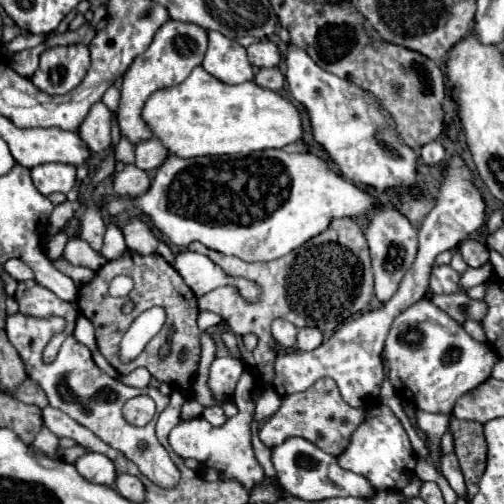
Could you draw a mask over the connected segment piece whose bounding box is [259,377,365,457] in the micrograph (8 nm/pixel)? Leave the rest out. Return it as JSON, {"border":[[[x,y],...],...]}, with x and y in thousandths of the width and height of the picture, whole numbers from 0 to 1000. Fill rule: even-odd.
{"border":[[[645,748],[645,752],[633,752],[609,776],[562,788],[554,815],[546,823],[538,823],[514,851],[514,871],[522,875],[526,887],[542,891],[577,867],[601,867],[601,871],[625,879],[645,899],[669,907],[692,883],[696,859],[704,855],[708,839],[716,839],[720,827],[724,827],[724,815],[692,808],[669,772],[669,760],[661,760],[661,752],[653,752],[653,748]]]}

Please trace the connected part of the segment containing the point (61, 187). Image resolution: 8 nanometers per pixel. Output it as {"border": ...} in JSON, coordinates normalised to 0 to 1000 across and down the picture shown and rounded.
{"border":[[[89,323],[62,335],[62,355],[85,387],[101,387],[109,379],[137,383],[153,355],[149,339],[149,327],[137,323]]]}

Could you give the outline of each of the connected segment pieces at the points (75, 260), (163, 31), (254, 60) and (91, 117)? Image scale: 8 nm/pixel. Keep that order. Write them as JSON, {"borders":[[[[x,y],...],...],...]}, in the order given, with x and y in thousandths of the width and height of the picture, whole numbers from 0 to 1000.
{"borders":[[[[141,474],[141,478],[129,486],[125,510],[129,510],[133,518],[141,518],[145,526],[177,530],[177,534],[185,534],[185,538],[200,534],[200,530],[212,522],[212,514],[208,514],[196,498],[188,498],[188,494],[185,494],[173,478],[165,478],[165,474]]],[[[335,38],[331,46],[315,54],[292,101],[280,105],[272,117],[264,117],[252,145],[244,149],[240,204],[236,204],[236,252],[248,272],[256,272],[264,284],[280,284],[304,272],[304,260],[292,252],[288,236],[280,232],[280,220],[292,196],[315,177],[347,173],[363,165],[371,149],[391,129],[399,129],[407,101],[411,101],[411,62],[403,54],[391,54],[383,46],[343,42],[343,38]]],[[[538,81],[498,85],[490,93],[490,113],[494,113],[498,129],[506,129],[506,133],[546,133],[558,121],[550,89]]],[[[188,204],[157,252],[157,272],[181,304],[204,304],[220,292],[220,220],[204,204]]]]}

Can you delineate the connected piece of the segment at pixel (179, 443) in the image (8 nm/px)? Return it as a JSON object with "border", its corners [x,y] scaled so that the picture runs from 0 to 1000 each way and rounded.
{"border":[[[490,728],[482,736],[482,744],[466,768],[466,784],[462,784],[462,796],[466,796],[474,819],[462,823],[458,831],[450,831],[438,847],[423,847],[403,827],[359,835],[335,859],[335,879],[339,879],[343,895],[363,911],[371,911],[371,907],[391,911],[403,927],[431,931],[438,938],[438,946],[462,946],[462,950],[478,954],[482,966],[502,970],[502,962],[510,962],[526,942],[518,923],[510,919],[510,911],[502,903],[502,887],[498,887],[498,835],[502,835],[506,804],[510,804],[518,780],[522,780],[522,760],[518,760],[514,744]]]}

